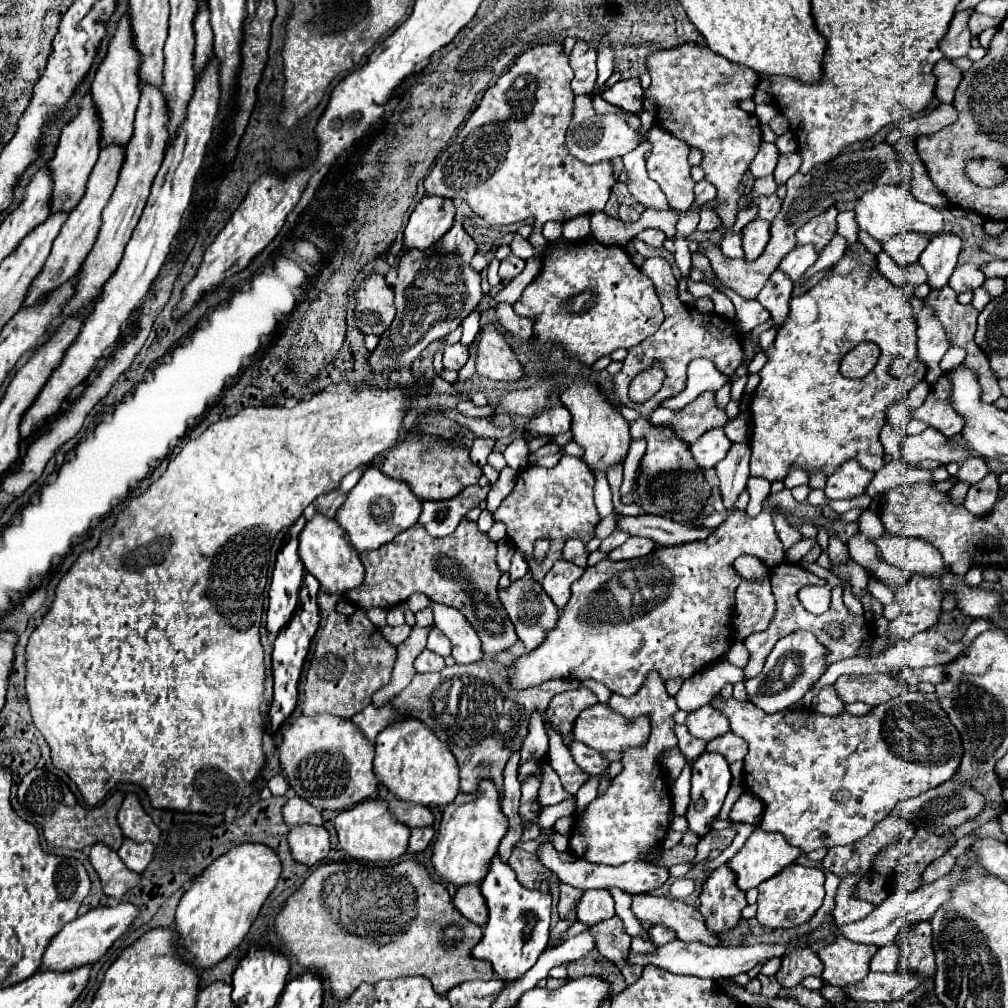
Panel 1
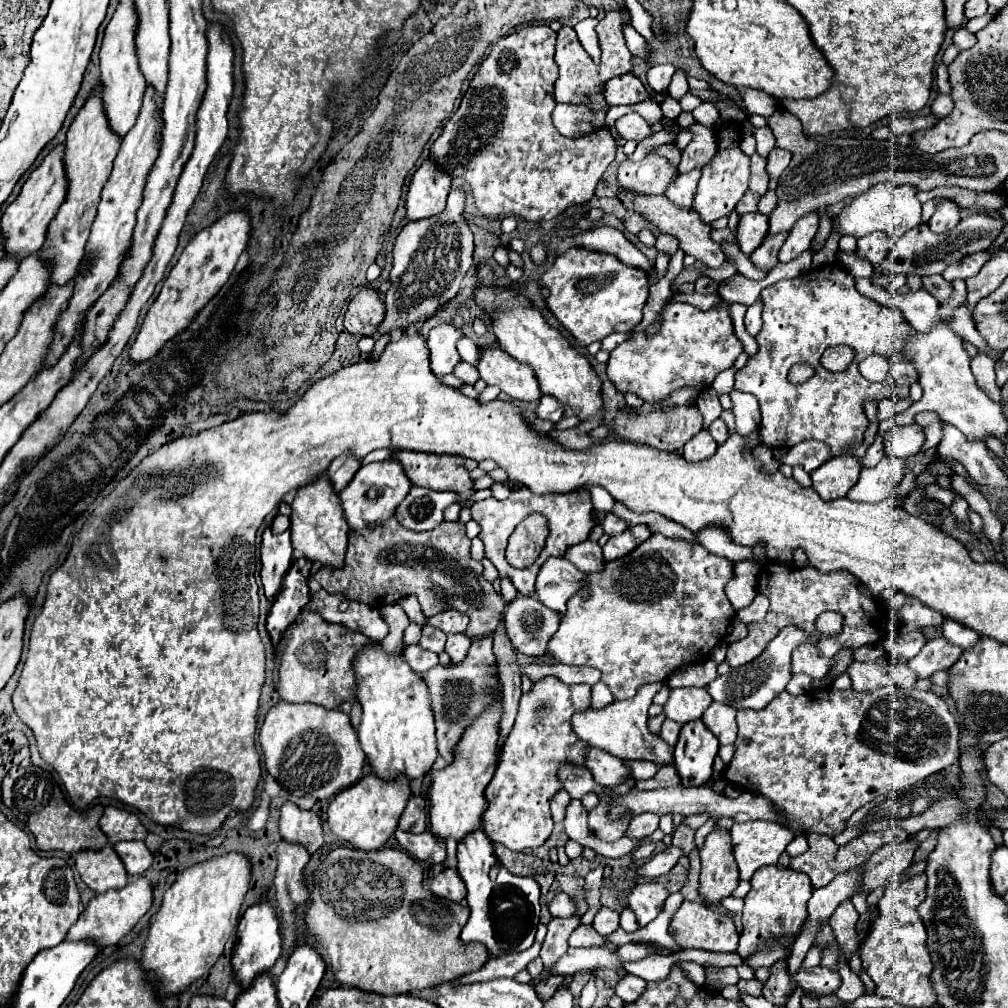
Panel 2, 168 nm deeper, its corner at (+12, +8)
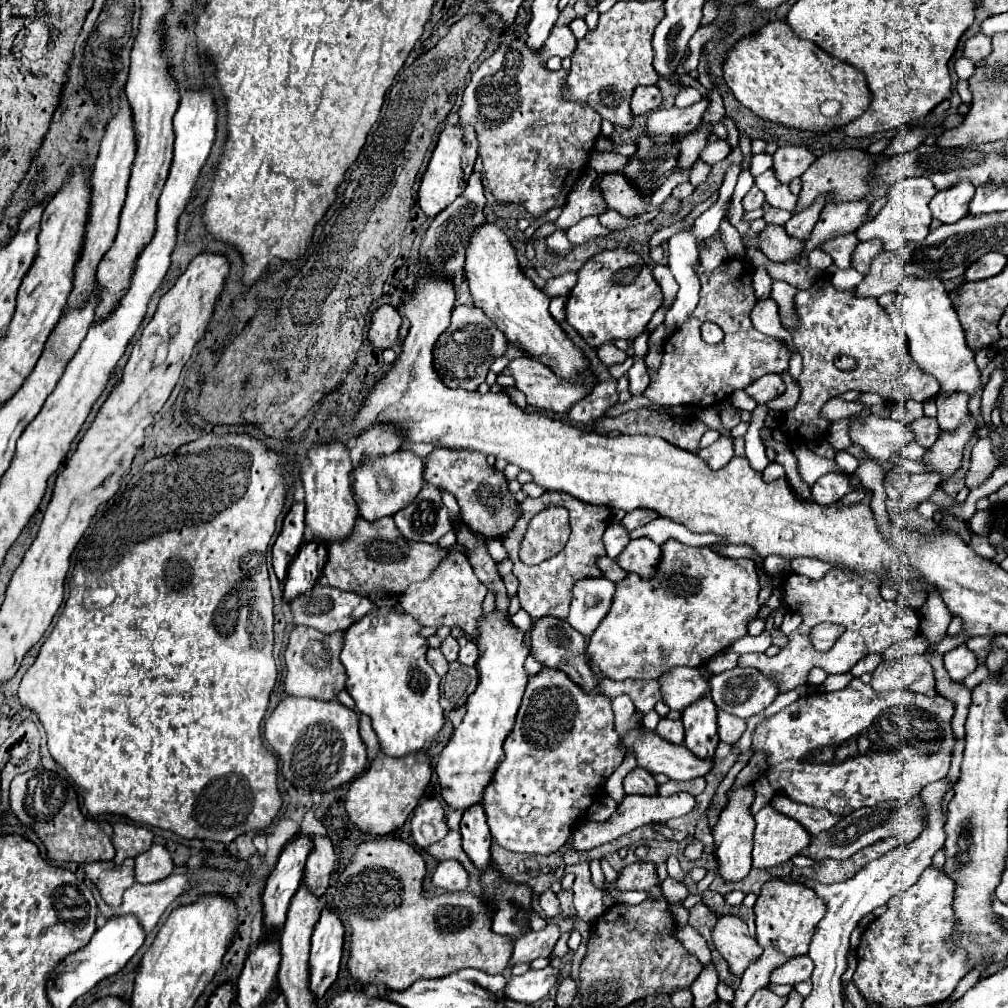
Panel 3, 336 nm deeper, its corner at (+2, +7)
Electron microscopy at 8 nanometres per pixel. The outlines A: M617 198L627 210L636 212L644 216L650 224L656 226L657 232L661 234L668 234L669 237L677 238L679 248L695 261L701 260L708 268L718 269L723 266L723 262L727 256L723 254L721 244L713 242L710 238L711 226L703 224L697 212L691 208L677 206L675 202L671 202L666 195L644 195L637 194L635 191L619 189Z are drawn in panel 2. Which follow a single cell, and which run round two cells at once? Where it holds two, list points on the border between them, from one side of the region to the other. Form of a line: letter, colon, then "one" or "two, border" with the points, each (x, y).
A: one

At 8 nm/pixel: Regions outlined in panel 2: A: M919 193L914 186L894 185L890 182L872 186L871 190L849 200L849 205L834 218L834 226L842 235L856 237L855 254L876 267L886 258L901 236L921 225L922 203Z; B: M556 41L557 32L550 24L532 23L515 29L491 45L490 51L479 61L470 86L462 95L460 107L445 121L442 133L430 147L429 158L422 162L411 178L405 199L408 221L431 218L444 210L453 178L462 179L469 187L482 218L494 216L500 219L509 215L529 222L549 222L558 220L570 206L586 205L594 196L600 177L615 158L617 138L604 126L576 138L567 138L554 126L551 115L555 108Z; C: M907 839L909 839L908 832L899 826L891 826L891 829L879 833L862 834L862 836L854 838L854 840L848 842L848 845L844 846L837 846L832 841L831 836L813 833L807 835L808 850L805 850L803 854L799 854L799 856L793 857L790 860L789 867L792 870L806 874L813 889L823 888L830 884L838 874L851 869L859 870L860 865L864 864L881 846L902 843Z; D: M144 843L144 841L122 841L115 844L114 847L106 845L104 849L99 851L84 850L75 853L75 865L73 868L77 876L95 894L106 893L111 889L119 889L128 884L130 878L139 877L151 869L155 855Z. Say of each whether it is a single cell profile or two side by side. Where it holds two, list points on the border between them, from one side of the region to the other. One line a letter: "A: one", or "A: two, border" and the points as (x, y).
A: two, border (857, 239), (871, 231), (880, 230), (894, 242)
B: two, border (429, 158), (433, 158), (453, 177)
C: one
D: two, border (113, 847), (121, 862), (130, 877)

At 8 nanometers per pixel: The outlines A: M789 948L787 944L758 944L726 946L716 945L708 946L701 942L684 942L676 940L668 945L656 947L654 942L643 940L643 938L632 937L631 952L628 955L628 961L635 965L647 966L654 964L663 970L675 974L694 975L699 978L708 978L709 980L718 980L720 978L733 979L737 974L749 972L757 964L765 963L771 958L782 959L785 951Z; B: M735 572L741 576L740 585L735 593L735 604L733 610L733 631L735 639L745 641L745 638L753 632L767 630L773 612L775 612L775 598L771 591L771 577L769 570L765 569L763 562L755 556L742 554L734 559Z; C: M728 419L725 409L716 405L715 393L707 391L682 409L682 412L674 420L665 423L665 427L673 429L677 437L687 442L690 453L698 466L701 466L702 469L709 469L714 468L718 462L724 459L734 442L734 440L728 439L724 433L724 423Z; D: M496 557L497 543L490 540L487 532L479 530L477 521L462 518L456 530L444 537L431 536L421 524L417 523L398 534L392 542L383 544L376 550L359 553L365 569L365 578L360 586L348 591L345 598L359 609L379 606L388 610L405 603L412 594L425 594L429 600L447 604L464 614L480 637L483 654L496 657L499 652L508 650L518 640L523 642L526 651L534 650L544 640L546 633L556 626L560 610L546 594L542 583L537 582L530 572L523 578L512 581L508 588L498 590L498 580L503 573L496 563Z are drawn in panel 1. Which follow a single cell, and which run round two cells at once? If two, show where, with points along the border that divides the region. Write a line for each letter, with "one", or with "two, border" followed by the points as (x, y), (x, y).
A: two, border (657, 947), (653, 952), (648, 953), (631, 952)
B: two, border (768, 574), (753, 579), (741, 578)
C: two, border (722, 427), (716, 426), (707, 429), (692, 443), (688, 444)
D: two, border (497, 589), (496, 596), (519, 639)

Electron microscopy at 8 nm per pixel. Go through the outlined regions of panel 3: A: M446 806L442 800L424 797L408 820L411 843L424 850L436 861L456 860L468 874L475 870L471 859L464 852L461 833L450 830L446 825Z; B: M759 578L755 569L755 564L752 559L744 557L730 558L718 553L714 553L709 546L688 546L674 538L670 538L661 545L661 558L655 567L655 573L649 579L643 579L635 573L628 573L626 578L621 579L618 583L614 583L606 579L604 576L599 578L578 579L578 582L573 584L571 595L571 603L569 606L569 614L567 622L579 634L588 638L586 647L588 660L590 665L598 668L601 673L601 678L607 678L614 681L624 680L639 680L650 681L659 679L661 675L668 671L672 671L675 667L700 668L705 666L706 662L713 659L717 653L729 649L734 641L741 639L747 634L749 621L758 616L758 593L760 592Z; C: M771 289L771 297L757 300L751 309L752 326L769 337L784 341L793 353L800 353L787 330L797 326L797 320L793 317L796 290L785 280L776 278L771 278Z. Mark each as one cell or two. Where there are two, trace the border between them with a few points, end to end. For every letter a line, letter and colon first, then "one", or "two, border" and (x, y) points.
A: two, border (449, 832), (435, 842), (422, 849)
B: two, border (615, 583), (609, 609), (589, 638)
C: two, border (771, 297), (776, 303), (779, 319), (786, 328)

